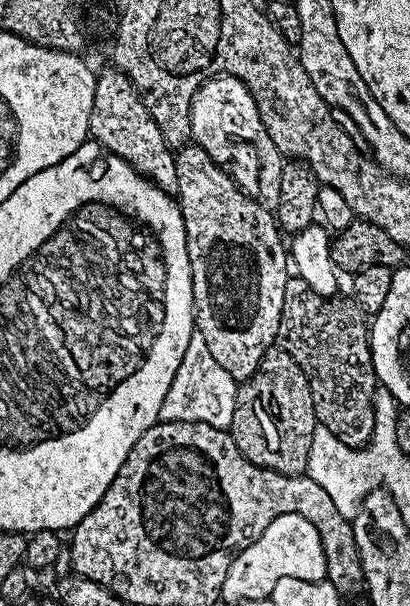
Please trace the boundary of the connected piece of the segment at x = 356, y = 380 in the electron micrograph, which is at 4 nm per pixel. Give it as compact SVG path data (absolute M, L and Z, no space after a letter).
M296 275L290 276L285 294L283 295L283 311L279 319L279 331L276 344L307 375L309 385L313 389L314 398L321 402L328 397L329 400L337 400L337 415L324 420L323 428L331 431L343 442L344 445L361 447L372 438L376 427L376 415L374 413L375 394L379 388L379 382L373 370L373 356L369 350L369 330L366 314L357 308L352 300L337 301L338 299L326 299L303 283L303 279Z

